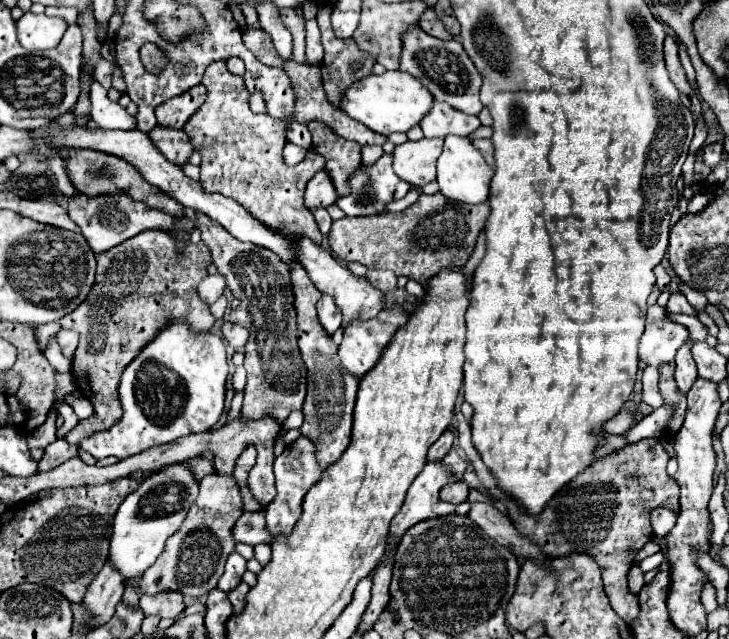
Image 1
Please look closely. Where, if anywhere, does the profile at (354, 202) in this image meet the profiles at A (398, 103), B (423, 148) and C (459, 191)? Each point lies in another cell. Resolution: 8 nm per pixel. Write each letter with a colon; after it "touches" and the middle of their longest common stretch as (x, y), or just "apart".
A: apart
B: touches (397, 174)
C: apart

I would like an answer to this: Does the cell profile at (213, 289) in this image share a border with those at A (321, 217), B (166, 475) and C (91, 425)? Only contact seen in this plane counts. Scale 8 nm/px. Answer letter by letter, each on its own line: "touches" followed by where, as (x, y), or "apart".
A: apart
B: apart
C: touches (197, 291)

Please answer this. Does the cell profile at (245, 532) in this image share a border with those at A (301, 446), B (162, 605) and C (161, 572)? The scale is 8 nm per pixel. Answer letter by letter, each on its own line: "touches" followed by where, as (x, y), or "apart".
A: touches (266, 528)
B: apart
C: touches (233, 527)

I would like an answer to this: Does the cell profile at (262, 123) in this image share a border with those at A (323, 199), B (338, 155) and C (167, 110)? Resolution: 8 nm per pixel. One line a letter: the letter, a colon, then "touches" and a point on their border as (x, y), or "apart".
A: touches (306, 186)
B: touches (321, 156)
C: touches (199, 107)

